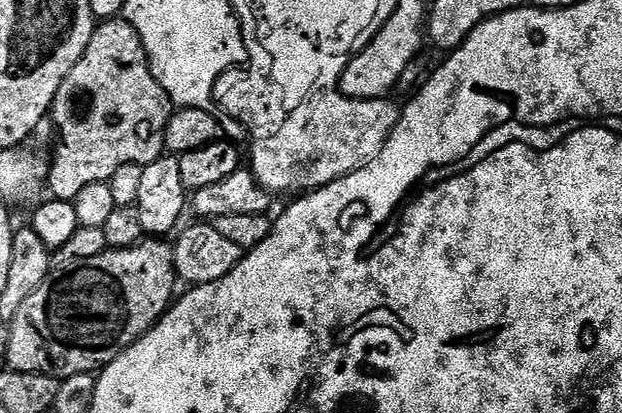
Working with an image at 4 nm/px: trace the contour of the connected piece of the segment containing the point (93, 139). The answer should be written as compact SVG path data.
M126 20L100 21L89 40L89 48L85 48L81 60L77 60L77 64L73 64L73 72L69 72L69 76L65 76L61 88L57 88L57 96L53 100L49 111L50 121L55 121L55 126L59 129L59 147L55 150L55 163L50 163L49 166L50 197L60 202L74 202L81 192L81 188L89 188L89 184L97 184L98 182L110 182L113 172L117 172L117 168L125 168L125 164L137 164L144 167L151 162L156 162L158 158L164 157L165 132L167 131L167 125L172 113L173 103L171 98L165 92L165 88L161 88L161 84L153 76L151 65L147 59L147 53L143 47L143 41L138 32Z

